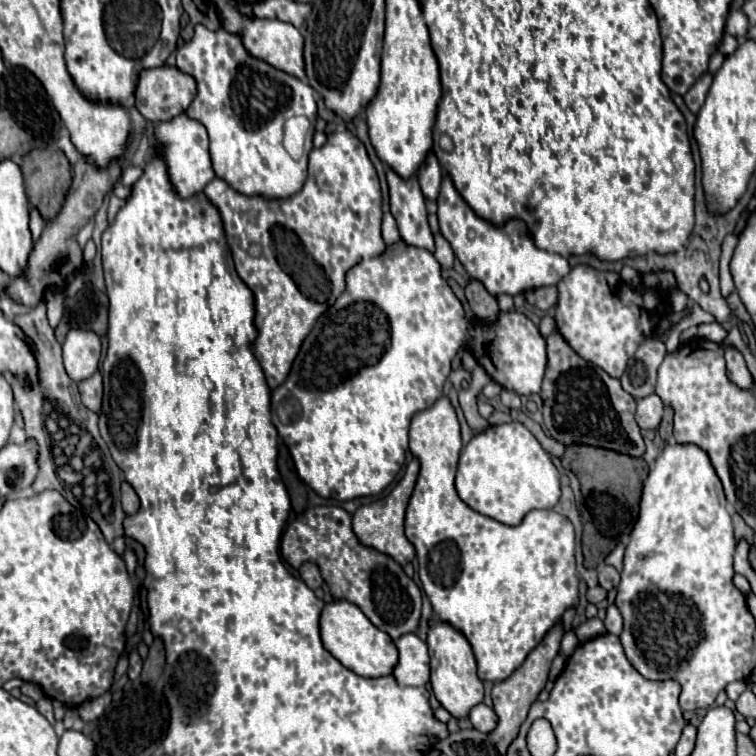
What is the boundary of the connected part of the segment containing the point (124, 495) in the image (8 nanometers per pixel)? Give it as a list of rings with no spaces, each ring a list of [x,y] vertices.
[[[129,483],[121,485],[121,505],[123,505],[123,511],[127,515],[131,515],[139,509],[139,497],[137,497],[137,493],[133,491],[133,487]]]

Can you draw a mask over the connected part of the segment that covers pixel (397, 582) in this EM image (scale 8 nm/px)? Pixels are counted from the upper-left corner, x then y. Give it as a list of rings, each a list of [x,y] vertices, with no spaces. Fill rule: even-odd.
[[[335,505],[307,509],[287,525],[281,537],[281,553],[295,569],[305,561],[317,563],[333,597],[353,601],[365,617],[393,641],[417,631],[421,619],[421,591],[403,573],[397,561],[357,541],[351,529],[351,515],[345,509]]]

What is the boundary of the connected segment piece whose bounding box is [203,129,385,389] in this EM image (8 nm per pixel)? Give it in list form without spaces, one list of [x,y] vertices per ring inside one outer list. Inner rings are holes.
[[[345,129],[331,133],[323,147],[309,153],[307,181],[303,189],[289,199],[269,201],[263,197],[245,197],[233,191],[223,179],[213,179],[203,193],[221,213],[237,275],[255,295],[257,337],[253,341],[253,353],[267,377],[267,385],[277,389],[285,383],[293,359],[317,317],[343,293],[347,269],[363,257],[375,257],[385,251],[385,243],[381,239],[381,189],[377,171],[365,151],[365,145]],[[253,241],[263,245],[263,255],[257,259],[247,255],[247,245]]]

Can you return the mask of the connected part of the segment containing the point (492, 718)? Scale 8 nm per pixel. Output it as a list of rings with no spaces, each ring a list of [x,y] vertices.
[[[481,703],[481,705],[475,705],[475,707],[471,709],[469,721],[471,721],[473,727],[475,727],[477,731],[481,731],[481,733],[491,733],[491,731],[495,731],[495,727],[497,727],[497,723],[499,723],[495,711],[493,711],[491,707],[483,705],[483,703]]]

